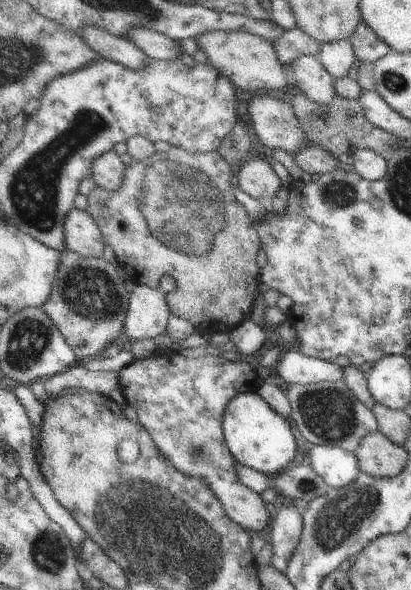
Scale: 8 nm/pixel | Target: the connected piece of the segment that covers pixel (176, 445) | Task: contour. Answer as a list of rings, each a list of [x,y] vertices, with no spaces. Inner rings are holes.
[[[167,351],[163,354],[154,353],[145,360],[135,360],[126,368],[124,367],[119,372],[118,387],[128,405],[136,408],[138,421],[152,436],[163,458],[170,461],[178,471],[191,477],[201,477],[217,495],[223,510],[233,522],[246,531],[253,530],[264,534],[272,524],[272,507],[265,504],[261,495],[246,486],[244,477],[236,473],[235,464],[238,462],[230,453],[222,431],[223,414],[228,402],[238,394],[257,391],[260,381],[257,367],[254,368],[244,359],[231,362],[222,356],[211,355],[184,358],[176,351]]]

